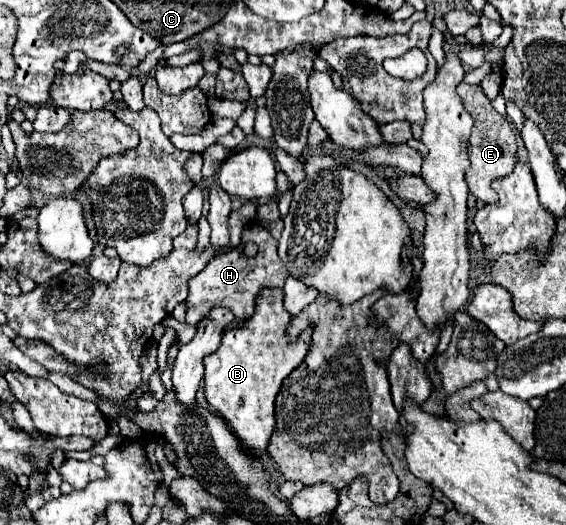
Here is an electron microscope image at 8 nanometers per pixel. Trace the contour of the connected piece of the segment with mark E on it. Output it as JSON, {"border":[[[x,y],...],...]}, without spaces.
{"border":[[[466,82],[458,84],[458,94],[464,100],[464,106],[474,118],[474,130],[468,142],[468,156],[470,156],[470,168],[466,170],[466,182],[470,192],[486,202],[492,204],[498,200],[498,194],[492,190],[492,180],[500,176],[508,176],[514,170],[516,164],[516,132],[512,130],[512,124],[506,116],[500,116],[480,86],[470,86]]]}

